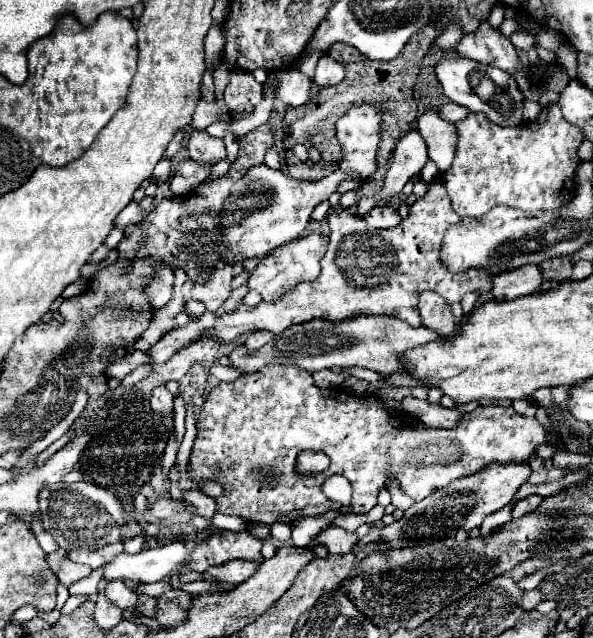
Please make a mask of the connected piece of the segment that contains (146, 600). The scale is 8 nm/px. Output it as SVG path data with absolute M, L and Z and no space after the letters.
M139 596L137 600L137 610L143 614L143 616L149 616L149 618L155 618L157 614L157 606L155 606L155 598L151 596Z

